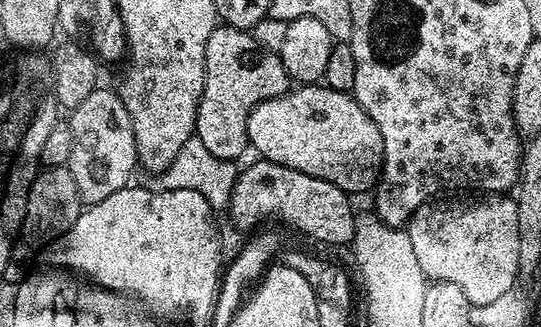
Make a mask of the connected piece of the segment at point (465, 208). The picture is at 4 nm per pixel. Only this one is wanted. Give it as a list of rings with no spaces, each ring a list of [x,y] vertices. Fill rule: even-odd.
[[[489,195],[484,199],[420,205],[407,226],[415,259],[419,259],[426,278],[457,284],[472,305],[494,302],[519,281],[517,202],[509,195]]]

